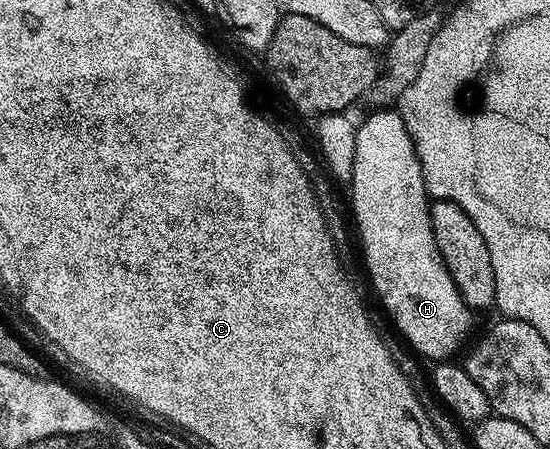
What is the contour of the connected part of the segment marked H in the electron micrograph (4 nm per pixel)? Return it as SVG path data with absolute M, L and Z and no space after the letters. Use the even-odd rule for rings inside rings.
M377 108L374 114L367 115L362 122L359 122L355 136L355 168L353 169L351 189L353 189L353 214L357 217L357 234L361 237L361 250L365 253L365 266L369 269L369 278L373 281L373 290L377 293L378 300L385 305L390 320L397 325L398 332L409 341L409 346L415 353L422 354L425 358L437 358L433 360L452 359L454 357L452 354L464 344L465 337L468 336L469 329L473 326L475 314L463 300L459 288L455 288L455 280L451 280L451 272L435 244L435 232L431 228L431 216L429 215L431 199L425 193L425 181L419 164L419 156L415 152L411 132L407 132L407 124L402 120L396 109Z

